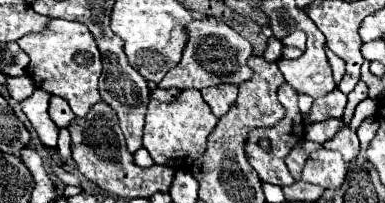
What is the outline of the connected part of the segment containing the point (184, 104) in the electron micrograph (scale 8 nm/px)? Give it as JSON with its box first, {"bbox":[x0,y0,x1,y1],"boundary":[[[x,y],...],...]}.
{"bbox":[144,89,218,167],"boundary":[[[184,89],[172,103],[160,103],[152,99],[146,113],[144,147],[158,165],[180,163],[182,167],[190,167],[206,151],[206,139],[217,122],[218,118],[214,117],[198,89]]]}

